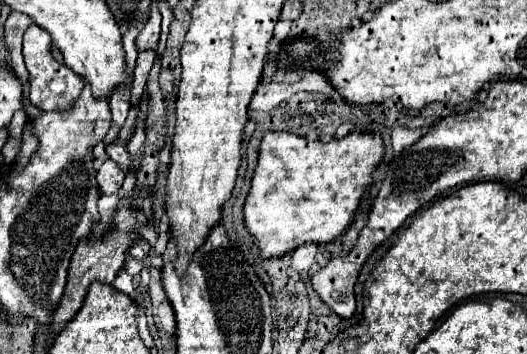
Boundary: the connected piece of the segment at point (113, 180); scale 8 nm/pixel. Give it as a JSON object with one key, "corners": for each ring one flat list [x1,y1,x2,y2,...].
{"corners":[[108,158,108,160,100,166,98,176,96,176,102,194,114,194,114,192,118,192,120,186,122,186,124,176,126,176,124,170,122,170,114,160]]}

